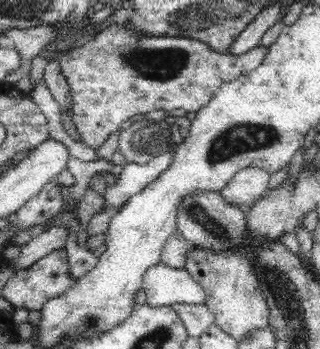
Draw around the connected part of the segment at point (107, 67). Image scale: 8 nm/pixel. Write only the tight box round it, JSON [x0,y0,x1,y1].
[60,23,268,149]

